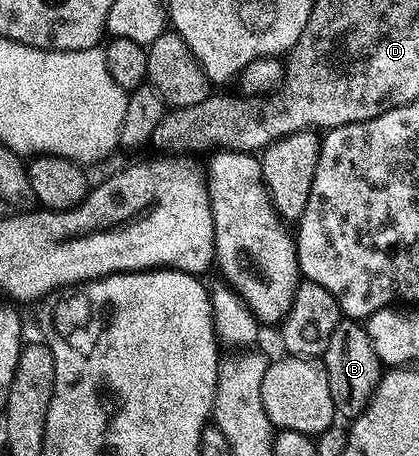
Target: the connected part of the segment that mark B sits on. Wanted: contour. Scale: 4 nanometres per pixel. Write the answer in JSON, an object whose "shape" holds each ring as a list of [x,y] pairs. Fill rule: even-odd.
{"shape":[[[340,319],[338,326],[334,326],[334,334],[330,334],[330,346],[326,346],[322,363],[330,382],[330,398],[334,398],[337,417],[362,415],[382,375],[382,365],[368,337],[367,327],[354,320]]]}

